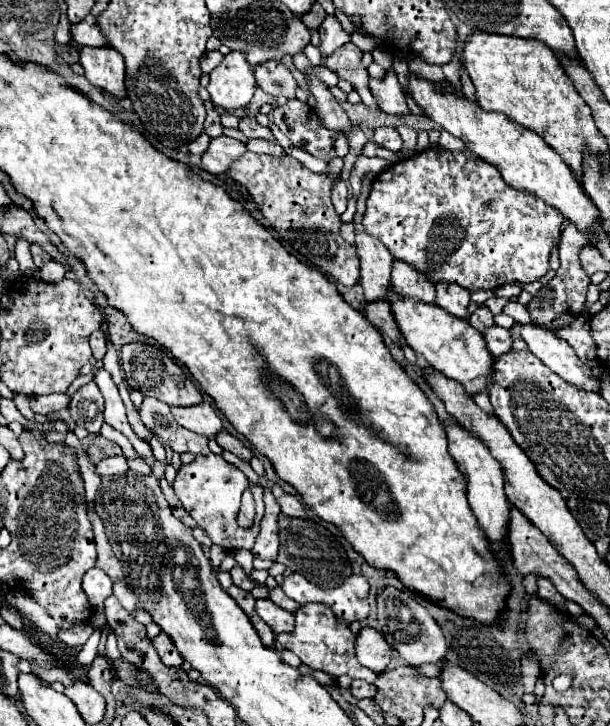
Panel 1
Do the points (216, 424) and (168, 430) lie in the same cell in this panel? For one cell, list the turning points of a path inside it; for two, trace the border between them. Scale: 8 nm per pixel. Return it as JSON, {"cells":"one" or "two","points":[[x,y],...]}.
{"cells":"two","points":[[171,407],[174,421],[177,421],[178,425],[208,439]]}

